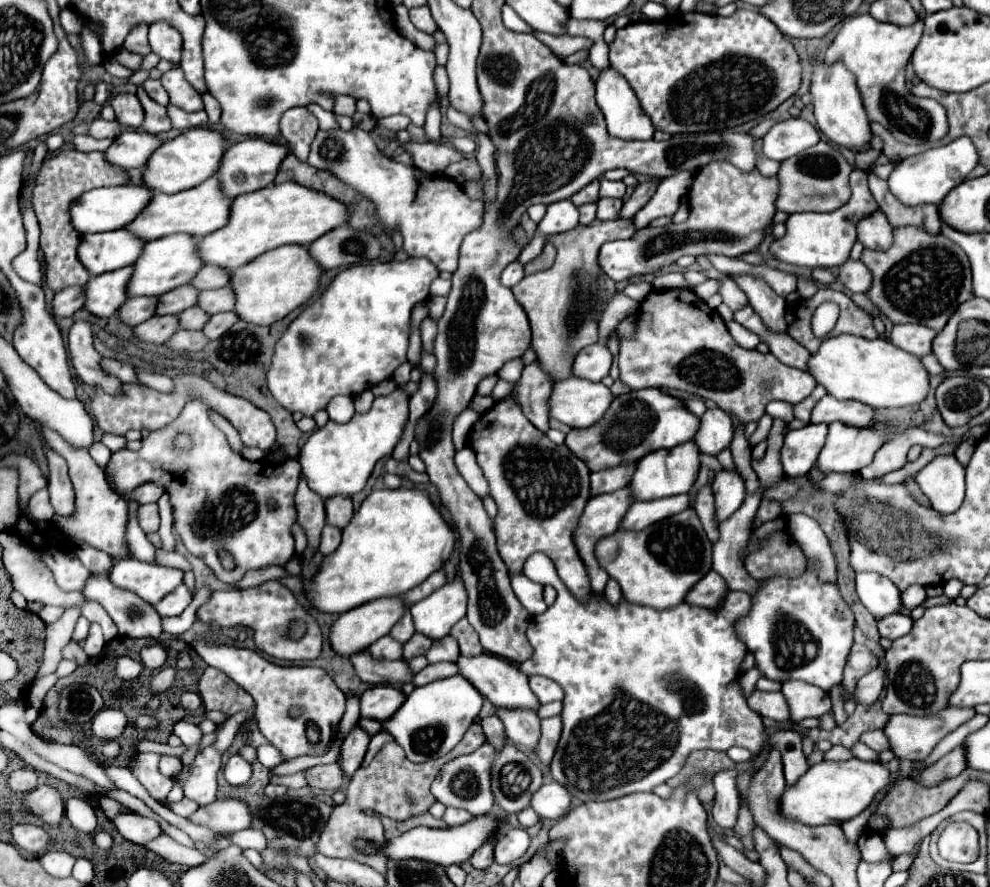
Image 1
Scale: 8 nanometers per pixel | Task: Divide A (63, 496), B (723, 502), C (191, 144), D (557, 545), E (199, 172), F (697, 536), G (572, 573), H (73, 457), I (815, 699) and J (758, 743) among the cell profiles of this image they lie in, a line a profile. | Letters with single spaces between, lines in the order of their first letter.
A
B
C E
D G
F
H
I
J

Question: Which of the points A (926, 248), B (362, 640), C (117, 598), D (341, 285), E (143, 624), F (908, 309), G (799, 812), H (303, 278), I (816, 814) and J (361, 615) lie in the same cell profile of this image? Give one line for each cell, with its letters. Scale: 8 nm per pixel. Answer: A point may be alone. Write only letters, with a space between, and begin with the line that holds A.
A F
B J
C E
D
G I
H

